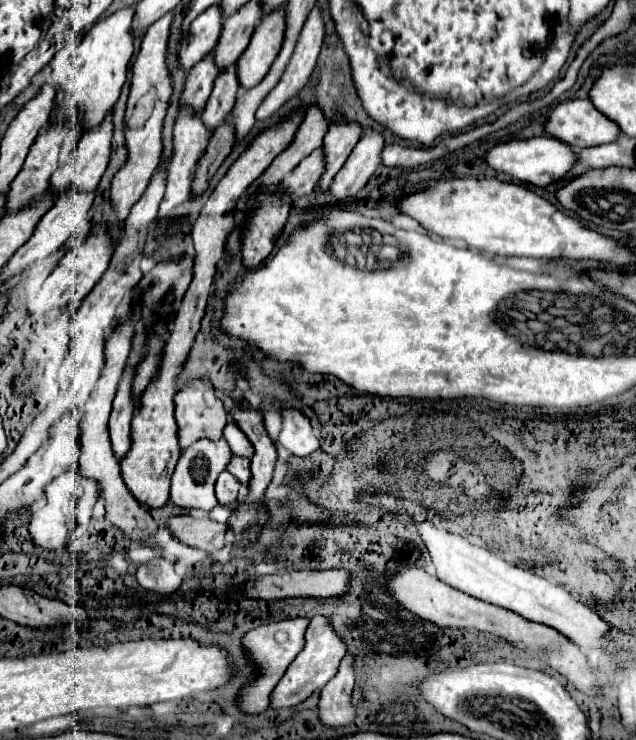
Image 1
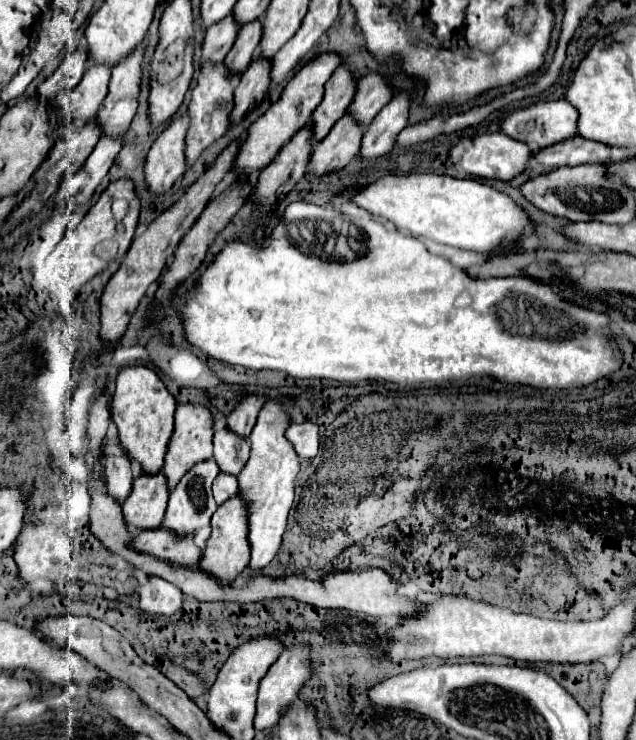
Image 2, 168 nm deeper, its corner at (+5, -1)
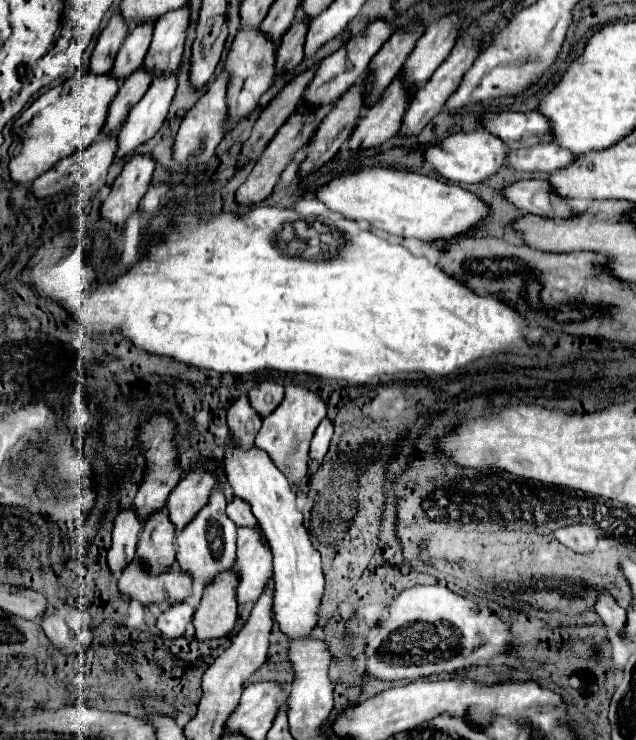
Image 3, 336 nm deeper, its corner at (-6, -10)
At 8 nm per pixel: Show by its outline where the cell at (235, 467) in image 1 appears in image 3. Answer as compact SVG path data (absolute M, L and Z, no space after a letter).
M247 394L239 396L227 412L227 426L233 432L233 442L251 448L255 434L261 428L261 416L251 408Z

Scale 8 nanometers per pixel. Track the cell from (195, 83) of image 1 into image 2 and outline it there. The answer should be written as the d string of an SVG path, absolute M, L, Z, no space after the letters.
M232 15L222 19L222 23L212 25L206 31L206 37L202 41L202 57L200 59L210 61L210 63L220 63L226 57L226 53L230 51L230 47L234 45L236 33L238 33L238 29L234 25Z

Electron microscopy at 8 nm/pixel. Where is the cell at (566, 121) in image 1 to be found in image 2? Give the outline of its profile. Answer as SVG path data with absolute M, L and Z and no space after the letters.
M566 99L538 101L526 109L510 113L502 123L502 133L534 147L550 147L554 143L562 143L572 137L578 137L578 109L570 105Z

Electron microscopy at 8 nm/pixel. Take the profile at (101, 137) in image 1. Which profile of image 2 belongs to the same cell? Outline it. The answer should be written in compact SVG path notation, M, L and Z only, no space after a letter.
M140 43L136 53L132 53L130 57L126 57L126 61L112 69L108 93L96 115L96 123L100 123L100 137L124 135L134 117L140 91L138 81L144 45L146 43Z

